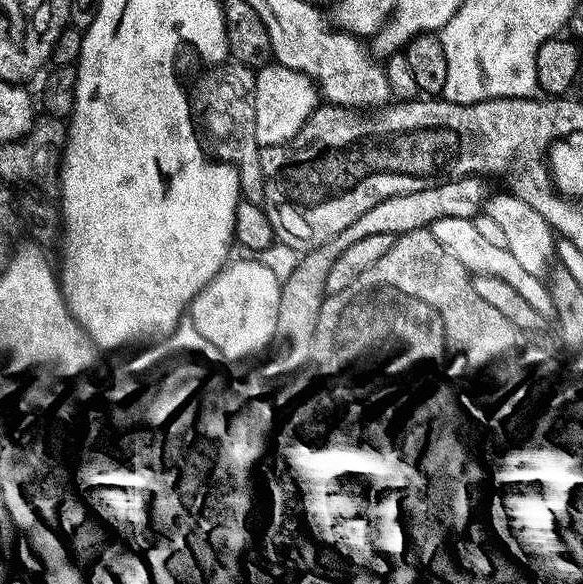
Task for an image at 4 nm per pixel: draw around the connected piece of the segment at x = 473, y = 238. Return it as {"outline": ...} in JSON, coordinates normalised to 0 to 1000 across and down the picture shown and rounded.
{"outline":[[[762,373],[756,378],[743,382],[739,399],[753,413],[753,418],[758,418],[760,425],[780,445],[787,447],[787,452],[794,452],[810,471],[864,479],[868,486],[873,486],[877,493],[883,495],[883,500],[897,514],[902,514],[904,521],[911,522],[911,527],[918,527],[919,533],[930,538],[938,538],[947,533],[945,502],[937,493],[937,488],[926,478],[906,469],[870,426],[856,426],[842,420],[842,416],[837,416],[820,399],[810,375]]]}

